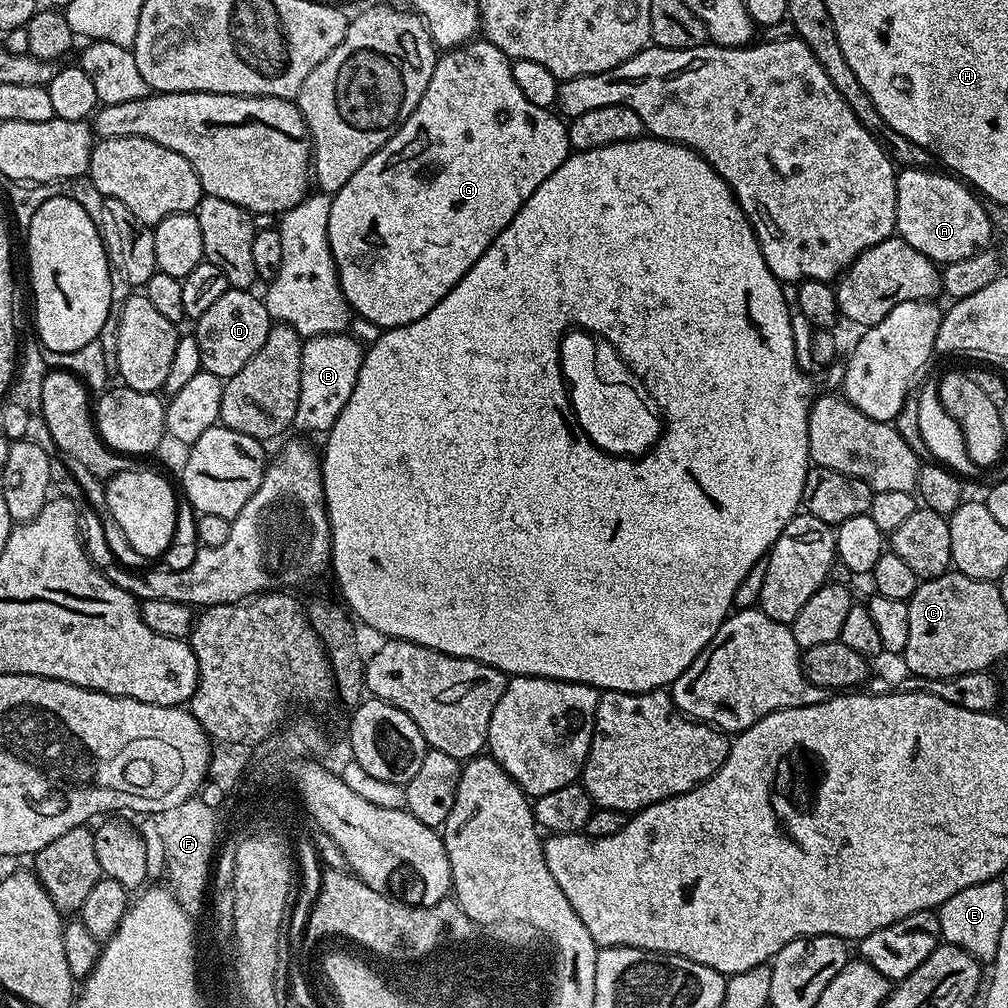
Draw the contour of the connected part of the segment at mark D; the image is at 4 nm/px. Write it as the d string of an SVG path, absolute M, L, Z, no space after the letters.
M229 288L222 298L218 298L218 302L210 305L210 310L206 310L202 318L194 322L201 369L214 374L219 380L225 381L238 374L238 370L242 370L242 366L246 366L246 362L262 350L262 342L266 342L272 329L274 321L268 315L263 299L254 293L252 290Z

